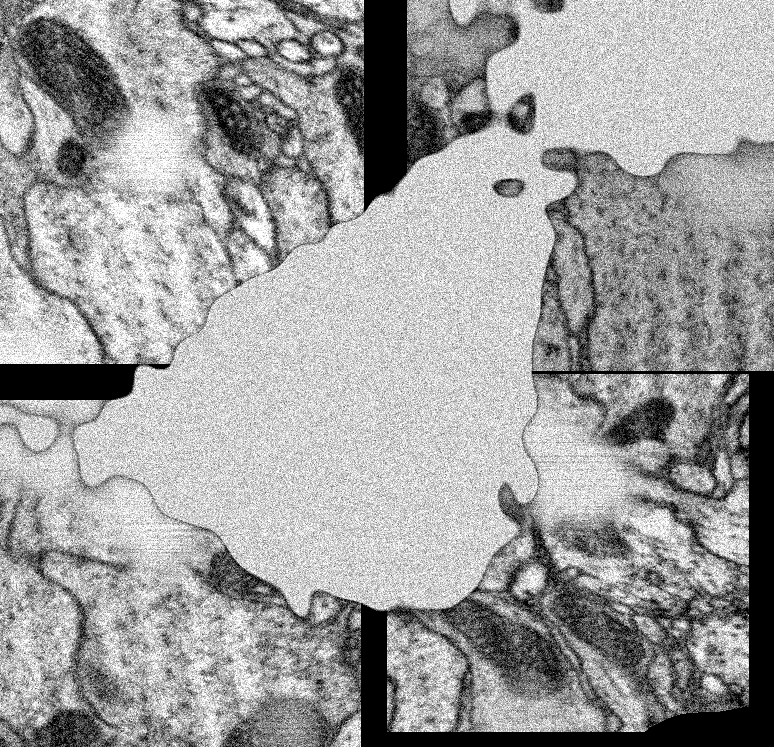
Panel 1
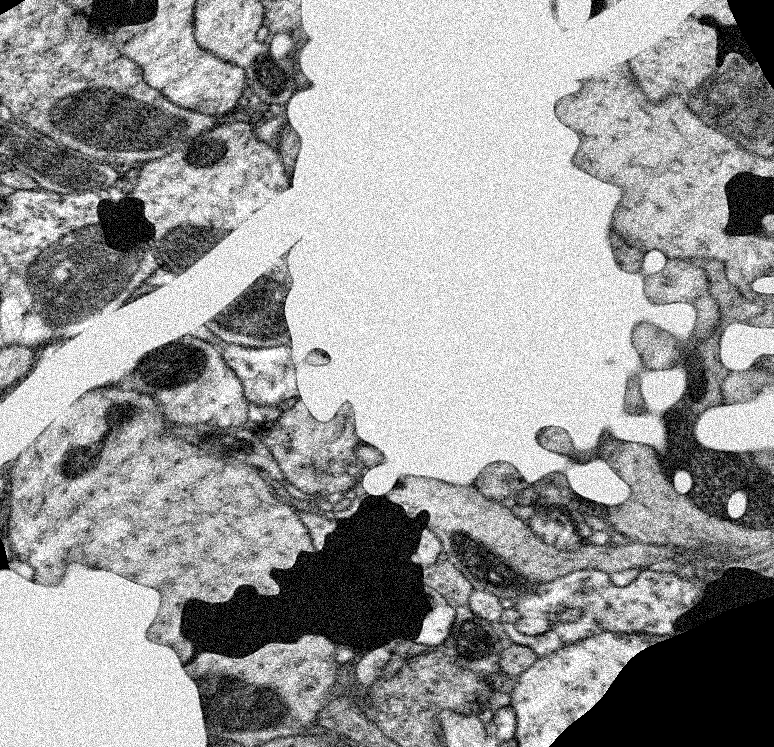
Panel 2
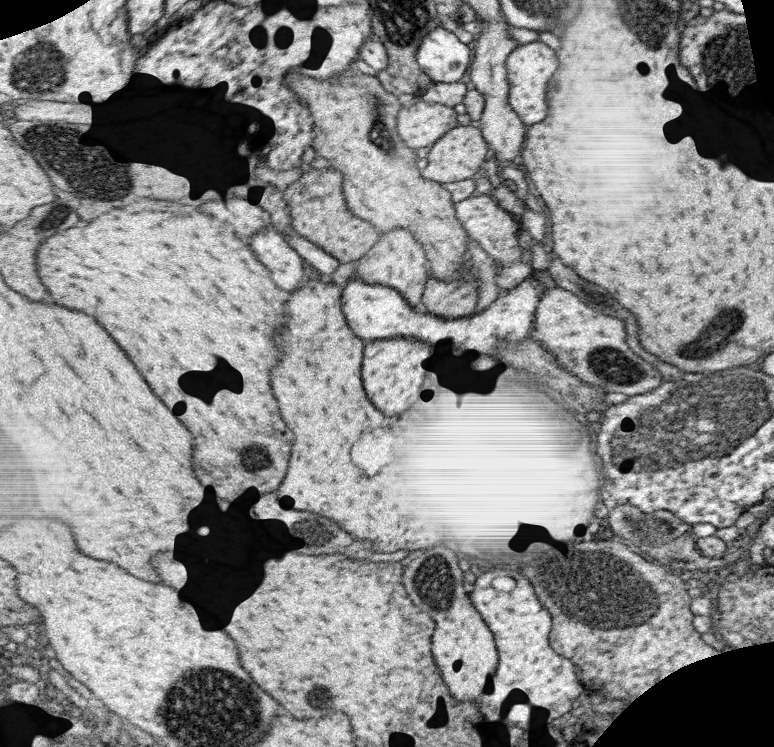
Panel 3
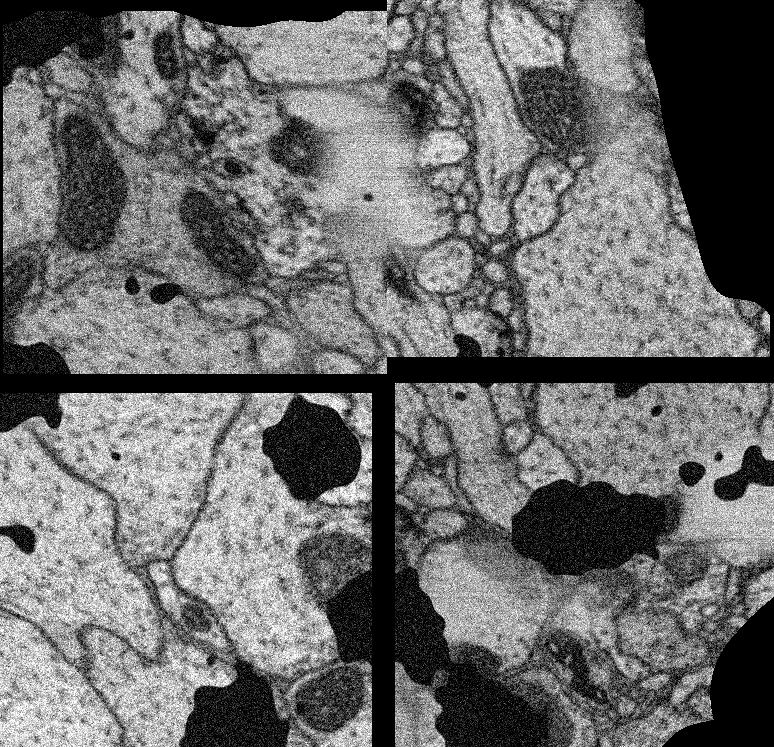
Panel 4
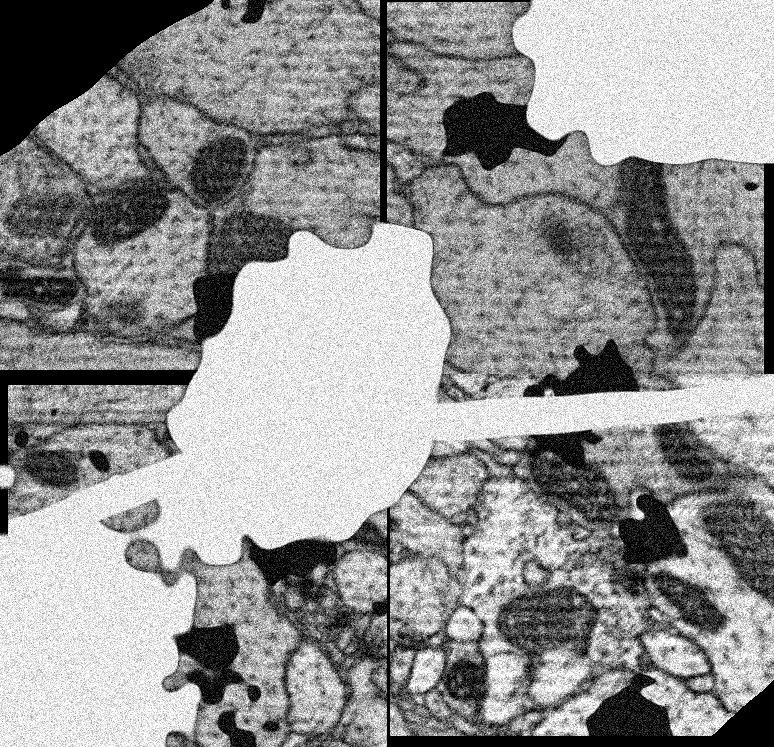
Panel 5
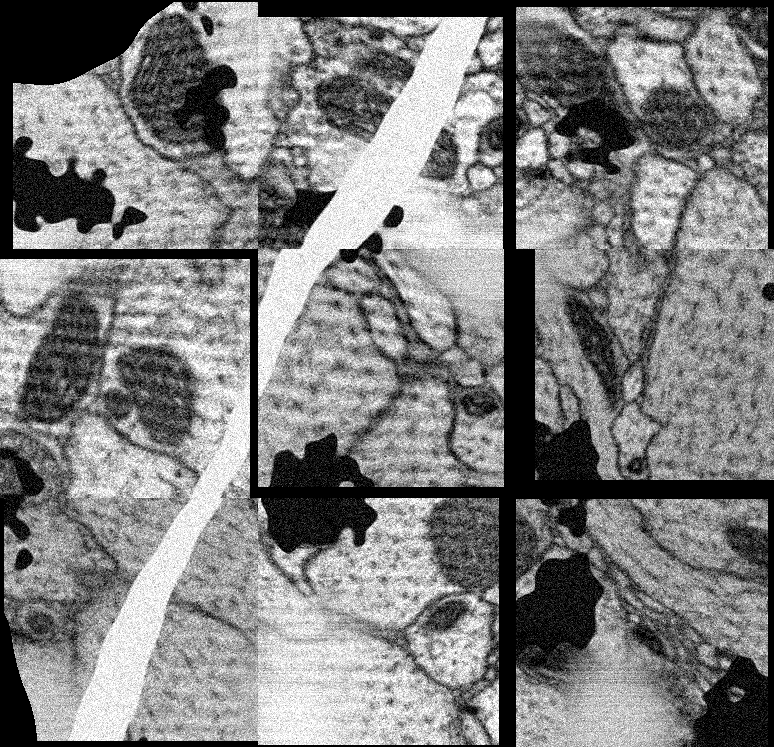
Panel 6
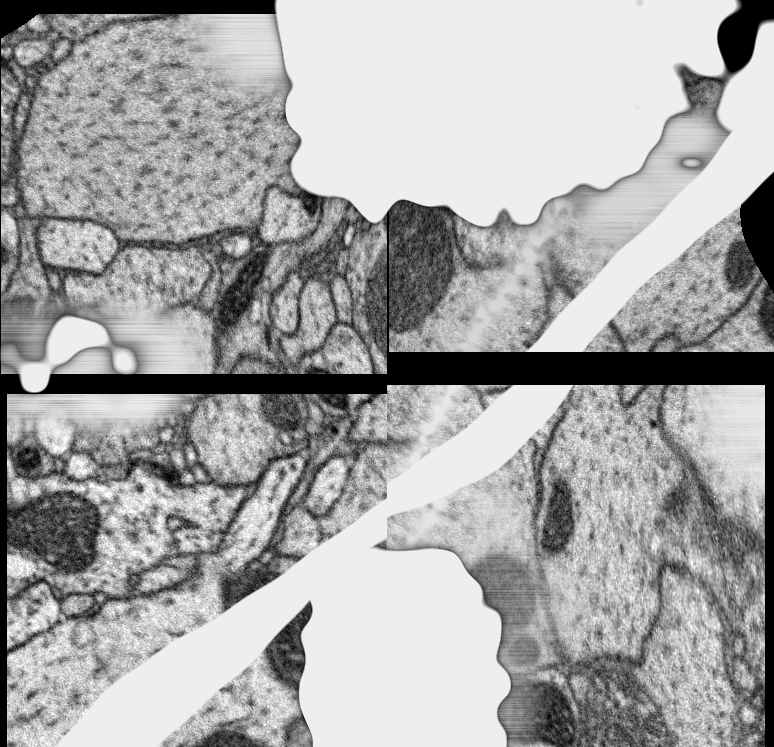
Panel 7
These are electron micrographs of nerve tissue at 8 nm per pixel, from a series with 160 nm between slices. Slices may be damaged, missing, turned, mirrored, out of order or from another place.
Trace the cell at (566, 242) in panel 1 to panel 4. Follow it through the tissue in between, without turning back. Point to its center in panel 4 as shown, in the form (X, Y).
(505, 149)

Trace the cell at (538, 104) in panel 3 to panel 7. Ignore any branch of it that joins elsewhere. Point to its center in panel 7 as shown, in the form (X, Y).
(65, 244)

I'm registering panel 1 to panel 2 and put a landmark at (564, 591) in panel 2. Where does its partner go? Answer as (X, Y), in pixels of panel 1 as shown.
(325, 65)

